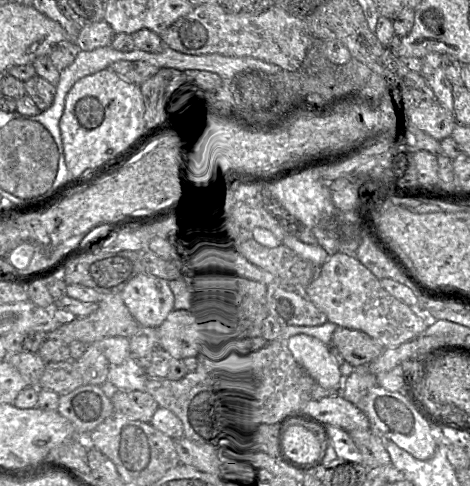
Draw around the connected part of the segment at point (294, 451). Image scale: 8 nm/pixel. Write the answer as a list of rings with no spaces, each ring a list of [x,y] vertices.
[[[288,425],[282,432],[284,453],[296,462],[313,462],[320,451],[319,436],[305,425]]]

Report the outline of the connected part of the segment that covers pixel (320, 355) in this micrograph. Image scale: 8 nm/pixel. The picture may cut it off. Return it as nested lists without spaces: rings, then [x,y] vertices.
[[[297,334],[290,337],[287,347],[295,361],[324,389],[341,393],[342,367],[319,339]]]

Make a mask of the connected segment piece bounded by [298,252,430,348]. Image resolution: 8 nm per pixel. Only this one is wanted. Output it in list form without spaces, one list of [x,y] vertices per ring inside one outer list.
[[[341,252],[330,255],[327,261],[319,267],[317,276],[305,288],[298,290],[304,290],[304,294],[306,295],[306,297],[326,314],[328,321],[335,323],[337,326],[365,332],[366,334],[380,342],[384,348],[399,346],[407,341],[416,338],[417,336],[421,335],[423,331],[425,331],[430,321],[422,313],[420,313],[416,307],[409,306],[405,302],[390,294],[385,288],[383,288],[380,283],[380,279],[377,278],[368,268],[366,268],[355,256],[349,256]]]

